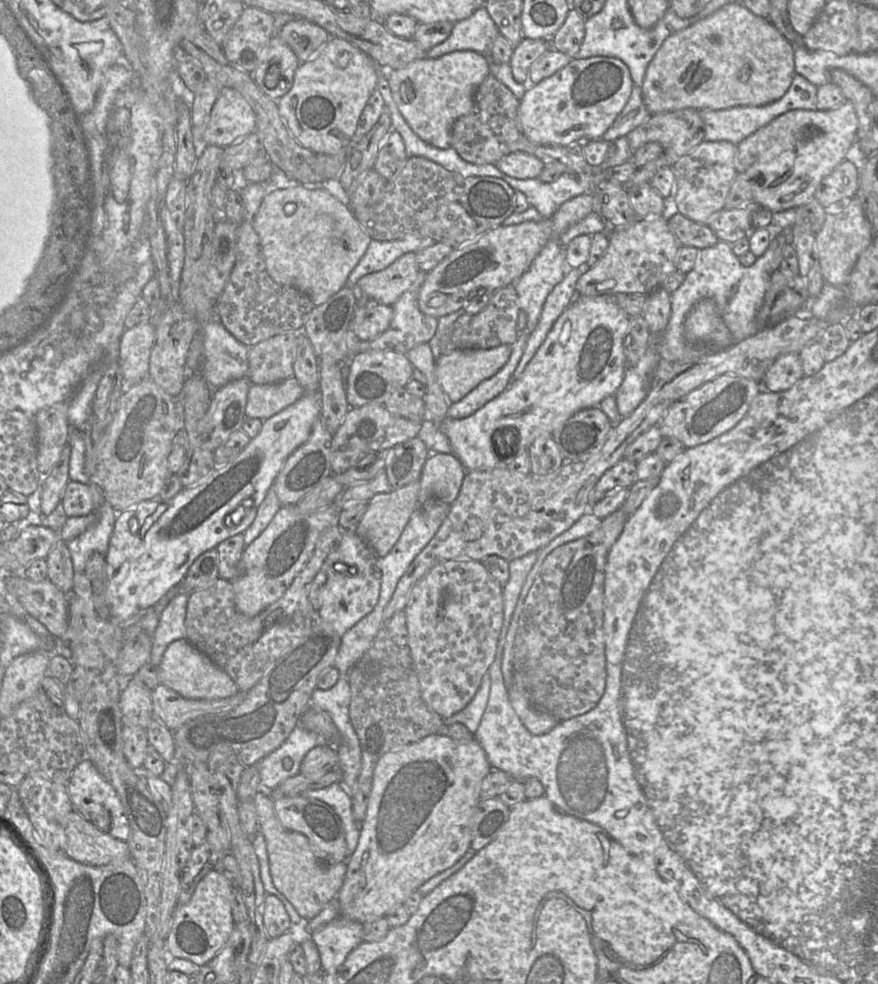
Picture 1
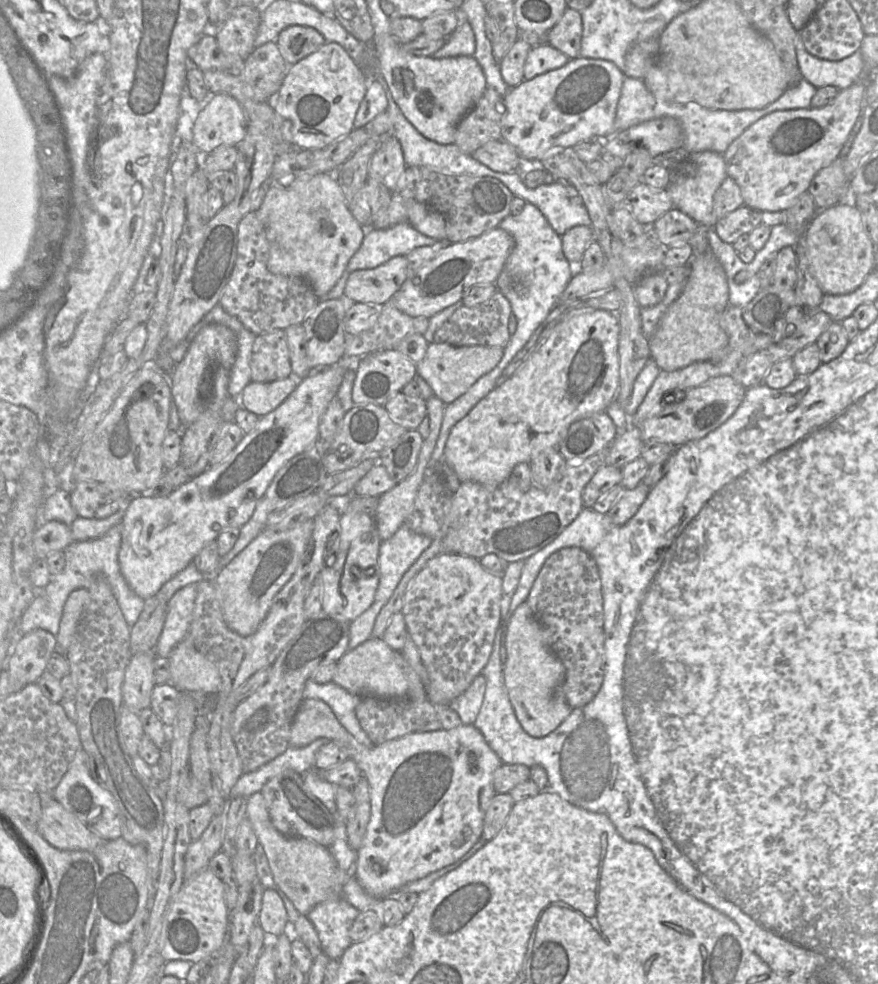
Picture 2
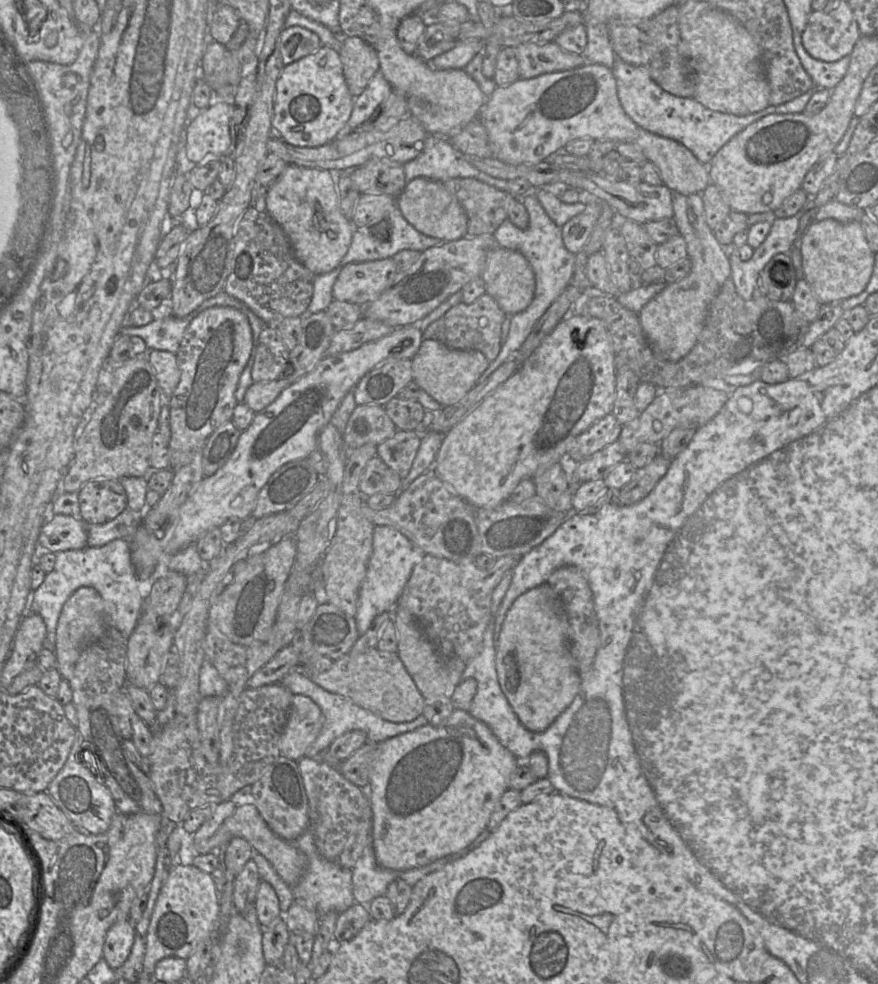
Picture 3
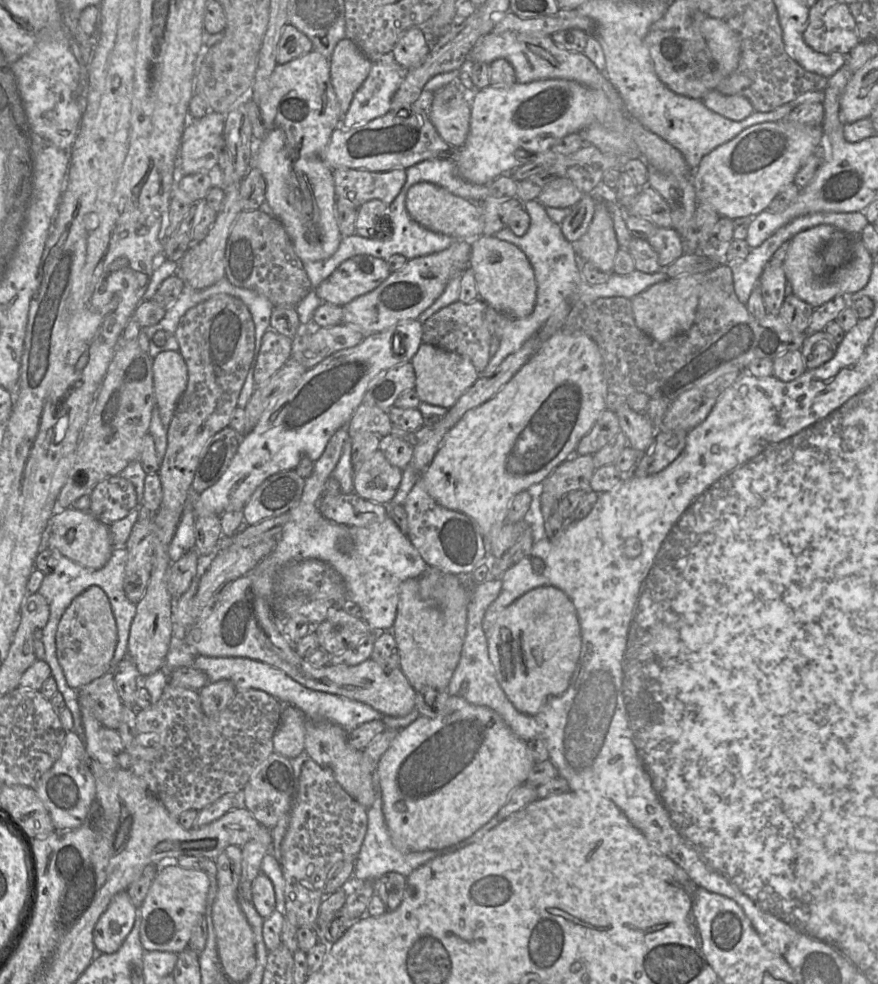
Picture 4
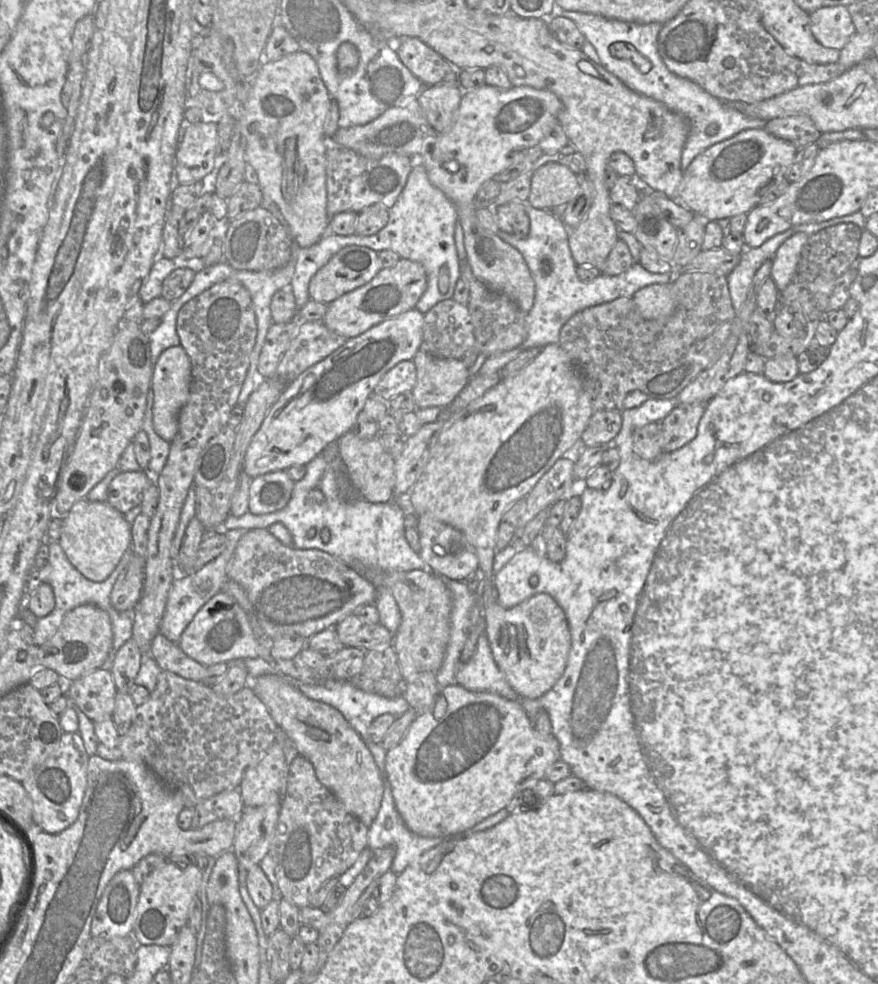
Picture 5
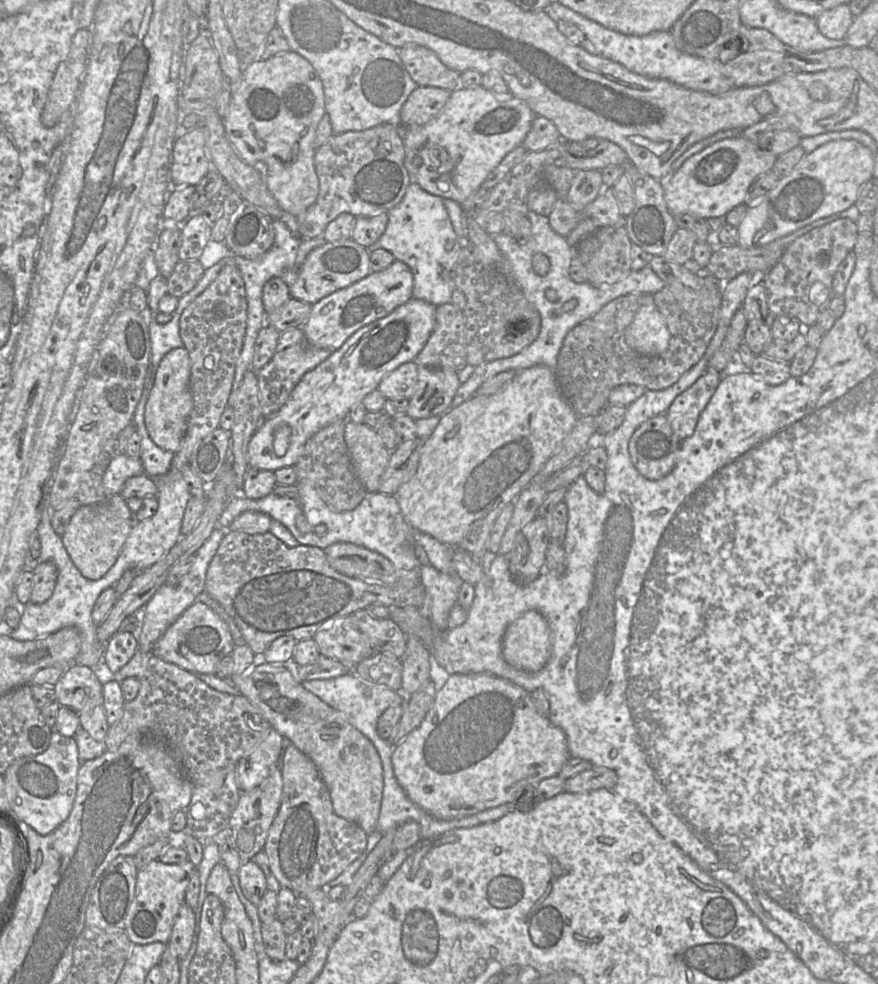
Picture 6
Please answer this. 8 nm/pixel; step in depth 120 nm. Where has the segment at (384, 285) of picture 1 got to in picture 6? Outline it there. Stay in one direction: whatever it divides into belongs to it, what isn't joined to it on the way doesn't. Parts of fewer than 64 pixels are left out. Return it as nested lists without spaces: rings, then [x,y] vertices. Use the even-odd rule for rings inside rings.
[[[351,238],[327,242],[313,249],[298,269],[295,263],[295,269],[287,271],[281,278],[288,285],[292,298],[313,305],[333,292],[368,276],[371,273],[369,256],[370,251]]]

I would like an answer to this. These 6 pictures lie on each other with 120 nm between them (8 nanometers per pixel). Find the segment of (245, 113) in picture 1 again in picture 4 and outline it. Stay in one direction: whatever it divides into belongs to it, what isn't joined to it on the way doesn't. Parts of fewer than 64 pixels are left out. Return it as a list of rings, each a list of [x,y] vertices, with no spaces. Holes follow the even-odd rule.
[[[212,112],[186,125],[179,147],[185,175],[209,173],[218,166],[224,139],[225,114]]]

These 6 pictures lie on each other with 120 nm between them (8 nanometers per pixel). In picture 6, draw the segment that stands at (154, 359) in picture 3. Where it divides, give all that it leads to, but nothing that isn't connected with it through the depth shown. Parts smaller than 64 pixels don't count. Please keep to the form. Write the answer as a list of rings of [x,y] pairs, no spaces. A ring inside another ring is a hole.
[[[184,347],[169,351],[158,366],[152,391],[145,406],[144,420],[150,438],[160,448],[173,453],[181,448],[188,418],[193,409],[189,389],[190,375],[191,362],[188,351]]]

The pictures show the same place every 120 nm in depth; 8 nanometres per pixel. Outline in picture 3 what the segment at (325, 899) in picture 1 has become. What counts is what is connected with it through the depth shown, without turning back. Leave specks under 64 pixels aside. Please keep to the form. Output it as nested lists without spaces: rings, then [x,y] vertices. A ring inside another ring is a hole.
[[[252,801],[238,806],[210,838],[196,844],[196,851],[198,854],[216,852],[219,848],[224,848],[235,837],[247,840],[255,851],[262,854],[270,862],[287,885],[293,887],[299,882],[305,871],[305,856],[294,843],[288,842],[273,833]]]

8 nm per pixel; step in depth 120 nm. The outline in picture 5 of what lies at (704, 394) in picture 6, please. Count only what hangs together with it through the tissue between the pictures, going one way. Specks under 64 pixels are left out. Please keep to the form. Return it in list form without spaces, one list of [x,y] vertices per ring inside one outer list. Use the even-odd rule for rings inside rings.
[[[679,404],[661,422],[662,454],[674,452],[690,443],[697,434],[706,404]]]

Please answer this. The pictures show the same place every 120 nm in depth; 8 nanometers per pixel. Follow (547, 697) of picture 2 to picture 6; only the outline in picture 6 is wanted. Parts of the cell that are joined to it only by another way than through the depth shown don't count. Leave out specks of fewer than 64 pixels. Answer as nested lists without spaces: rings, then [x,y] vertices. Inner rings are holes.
[[[529,610],[513,621],[502,639],[506,662],[528,673],[538,672],[547,664],[551,649],[549,625],[537,610]]]

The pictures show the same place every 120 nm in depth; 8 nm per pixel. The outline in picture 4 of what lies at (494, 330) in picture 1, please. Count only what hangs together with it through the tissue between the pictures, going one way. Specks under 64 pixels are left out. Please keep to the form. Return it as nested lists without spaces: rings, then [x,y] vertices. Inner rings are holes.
[[[478,298],[470,303],[456,301],[441,308],[423,323],[422,342],[464,355],[470,359],[478,373],[482,372],[490,359],[492,339],[485,319],[487,307],[487,303]]]

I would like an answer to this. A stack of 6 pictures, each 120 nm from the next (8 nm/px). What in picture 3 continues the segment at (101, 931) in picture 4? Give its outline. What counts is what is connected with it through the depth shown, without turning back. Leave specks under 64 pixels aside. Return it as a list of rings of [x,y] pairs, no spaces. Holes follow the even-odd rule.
[[[129,919],[114,923],[106,933],[103,958],[113,968],[119,968],[127,960],[135,939],[135,927]]]

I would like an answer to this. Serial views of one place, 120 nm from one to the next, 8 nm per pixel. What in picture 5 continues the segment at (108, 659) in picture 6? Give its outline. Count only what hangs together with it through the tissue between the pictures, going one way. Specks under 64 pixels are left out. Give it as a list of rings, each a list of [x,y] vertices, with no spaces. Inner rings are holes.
[[[131,638],[117,651],[111,674],[118,692],[130,695],[130,690],[135,685],[134,680],[139,672],[142,653]]]

